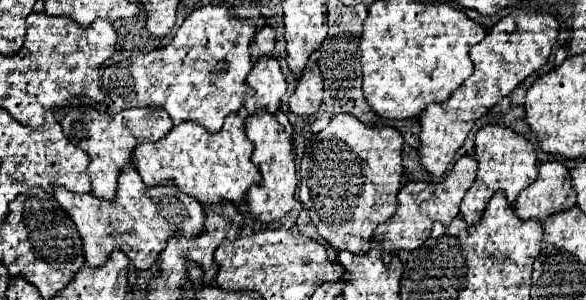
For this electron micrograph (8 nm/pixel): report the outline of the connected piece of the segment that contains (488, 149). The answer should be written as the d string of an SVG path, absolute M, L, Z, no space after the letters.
M484 125L476 133L474 149L476 149L474 157L478 161L478 175L460 205L462 217L468 219L470 223L476 223L482 217L486 203L498 189L506 193L510 203L514 203L518 193L522 189L526 189L536 179L536 173L538 173L538 157L536 157L536 149L534 149L532 141L528 141L524 135L516 133L514 129L510 129L506 125Z

